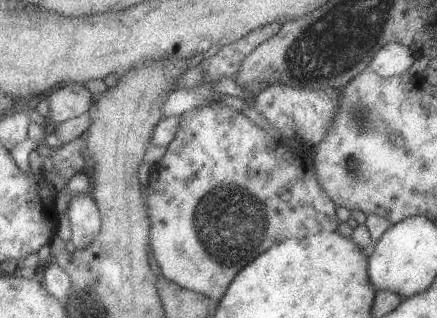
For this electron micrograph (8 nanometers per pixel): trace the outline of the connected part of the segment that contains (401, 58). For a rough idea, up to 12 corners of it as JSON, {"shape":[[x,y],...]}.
{"shape":[[387,43],[370,60],[382,77],[407,73],[416,54]]}

